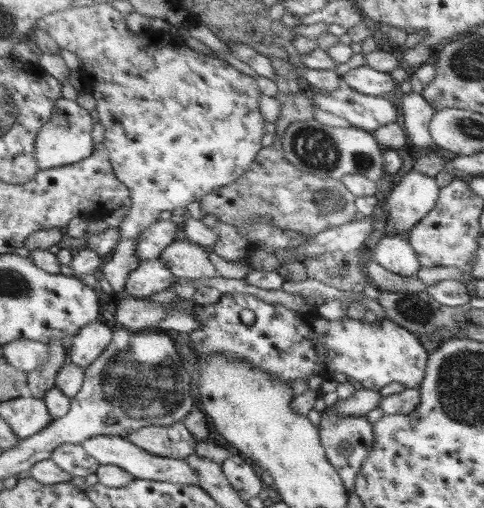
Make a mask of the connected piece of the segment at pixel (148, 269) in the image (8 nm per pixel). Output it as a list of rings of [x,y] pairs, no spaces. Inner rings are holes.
[[[162,258],[155,262],[144,261],[130,275],[127,291],[133,297],[142,299],[153,296],[154,293],[168,290],[176,282],[176,275]]]

